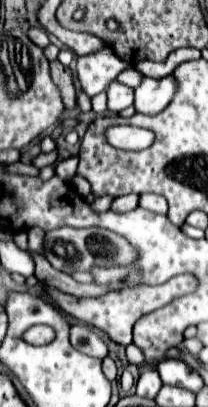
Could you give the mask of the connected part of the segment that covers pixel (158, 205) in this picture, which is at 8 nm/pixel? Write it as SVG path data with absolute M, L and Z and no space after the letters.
M140 195L140 207L154 211L154 213L166 213L168 211L168 203L162 195Z

